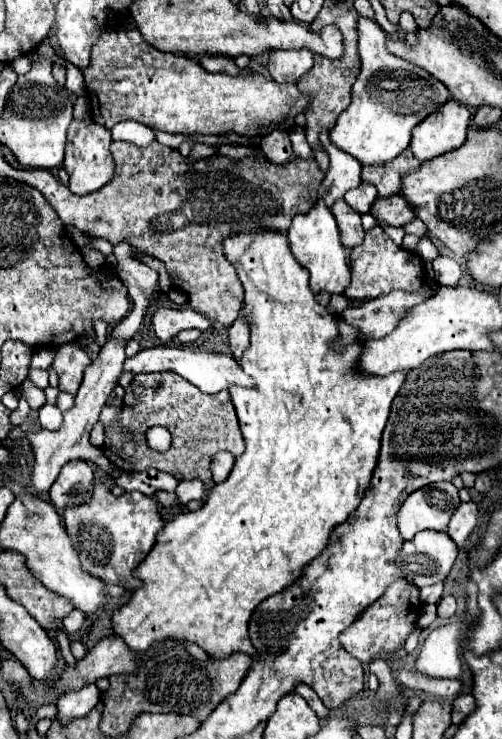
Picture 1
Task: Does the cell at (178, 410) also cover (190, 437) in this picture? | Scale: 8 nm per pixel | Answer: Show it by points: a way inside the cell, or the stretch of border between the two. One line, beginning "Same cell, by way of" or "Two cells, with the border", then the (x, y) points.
Same cell, by way of (187, 422)

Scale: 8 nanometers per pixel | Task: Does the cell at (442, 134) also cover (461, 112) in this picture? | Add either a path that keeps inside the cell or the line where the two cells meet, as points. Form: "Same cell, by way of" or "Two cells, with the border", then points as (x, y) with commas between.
Same cell, by way of (453, 120)

